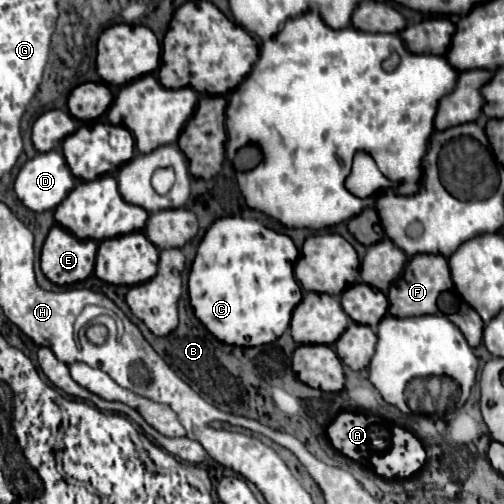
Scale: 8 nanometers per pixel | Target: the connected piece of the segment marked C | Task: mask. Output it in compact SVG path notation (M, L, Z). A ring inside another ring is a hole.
M228 216L216 220L204 234L188 278L190 304L196 318L220 340L232 346L260 346L278 340L290 324L294 306L302 300L302 288L294 278L298 248L290 236L266 228L258 220Z

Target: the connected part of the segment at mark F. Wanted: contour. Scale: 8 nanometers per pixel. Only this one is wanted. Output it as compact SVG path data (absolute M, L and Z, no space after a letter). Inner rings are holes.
M412 256L408 262L408 268L404 268L400 280L392 284L388 292L388 314L396 318L406 318L406 316L424 316L424 314L438 314L438 296L446 290L454 290L448 262L444 256Z

